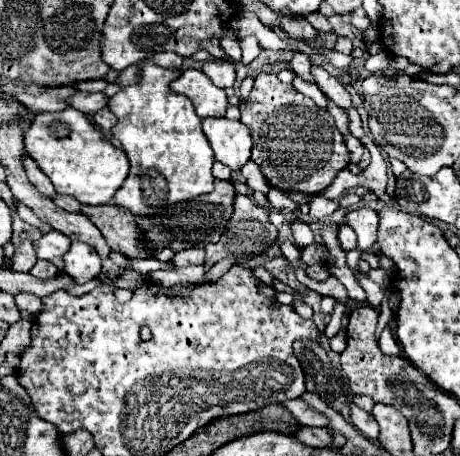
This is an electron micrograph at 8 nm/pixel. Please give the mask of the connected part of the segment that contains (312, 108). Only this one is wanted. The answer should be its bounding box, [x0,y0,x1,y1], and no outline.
[240,73,350,195]

